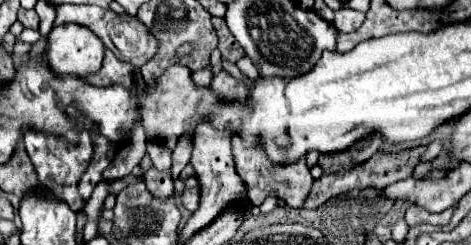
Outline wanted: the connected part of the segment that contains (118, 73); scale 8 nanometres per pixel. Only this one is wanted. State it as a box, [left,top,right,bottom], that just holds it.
[87,48,133,88]

